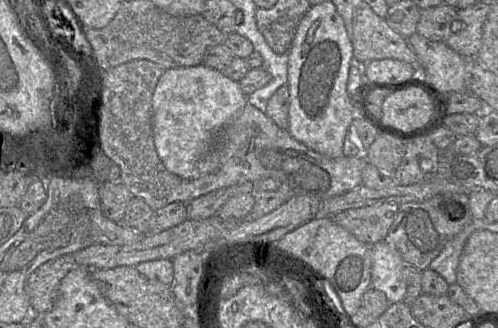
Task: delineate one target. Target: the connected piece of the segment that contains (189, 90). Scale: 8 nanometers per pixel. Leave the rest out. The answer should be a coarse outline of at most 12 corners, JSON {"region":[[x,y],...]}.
{"region":[[203,64],[169,68],[152,95],[165,168],[198,163],[247,104]]}

